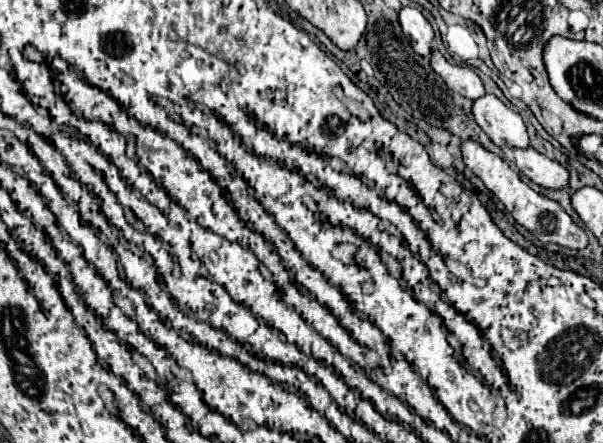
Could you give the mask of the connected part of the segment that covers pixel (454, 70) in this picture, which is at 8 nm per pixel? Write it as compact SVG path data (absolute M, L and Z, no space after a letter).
M438 49L432 51L432 67L452 91L456 91L456 93L460 93L472 101L486 95L486 89L472 67L448 63Z

